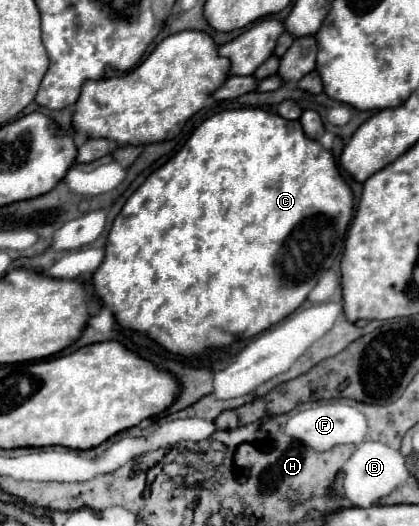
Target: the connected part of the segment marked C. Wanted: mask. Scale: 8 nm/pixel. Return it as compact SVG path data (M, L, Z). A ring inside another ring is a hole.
M263 109L221 111L221 113L215 113L213 117L205 119L205 121L195 129L195 133L187 139L187 143L181 147L181 151L179 151L175 157L171 157L163 167L159 167L155 173L151 173L151 175L147 177L147 181L127 199L125 207L121 209L121 213L117 215L117 219L113 221L113 227L111 227L111 231L109 231L107 245L105 245L105 259L103 259L103 263L99 265L99 269L93 273L93 289L95 289L95 295L97 295L97 299L101 301L101 305L107 307L107 309L115 315L115 321L117 321L121 327L147 335L149 339L153 339L157 345L161 345L161 347L163 347L165 351L169 351L169 353L175 353L175 355L181 355L181 357L187 357L187 359L201 359L201 357L207 355L209 351L223 349L223 347L229 347L229 345L235 343L235 341L255 337L255 335L259 335L261 331L267 331L269 327L281 323L287 315L291 315L291 313L307 299L307 295L311 293L311 289L317 285L319 277L335 263L339 251L343 249L343 239L345 239L345 233L347 233L347 227L349 227L351 217L353 217L353 191L349 189L349 185L347 185L347 183L343 181L343 177L339 175L339 169L337 169L337 165L335 165L335 159L333 159L331 151L325 151L325 149L319 145L319 141L309 139L309 137L303 133L299 121L287 121L287 119L279 117L279 115L267 113L267 111L263 111Z

